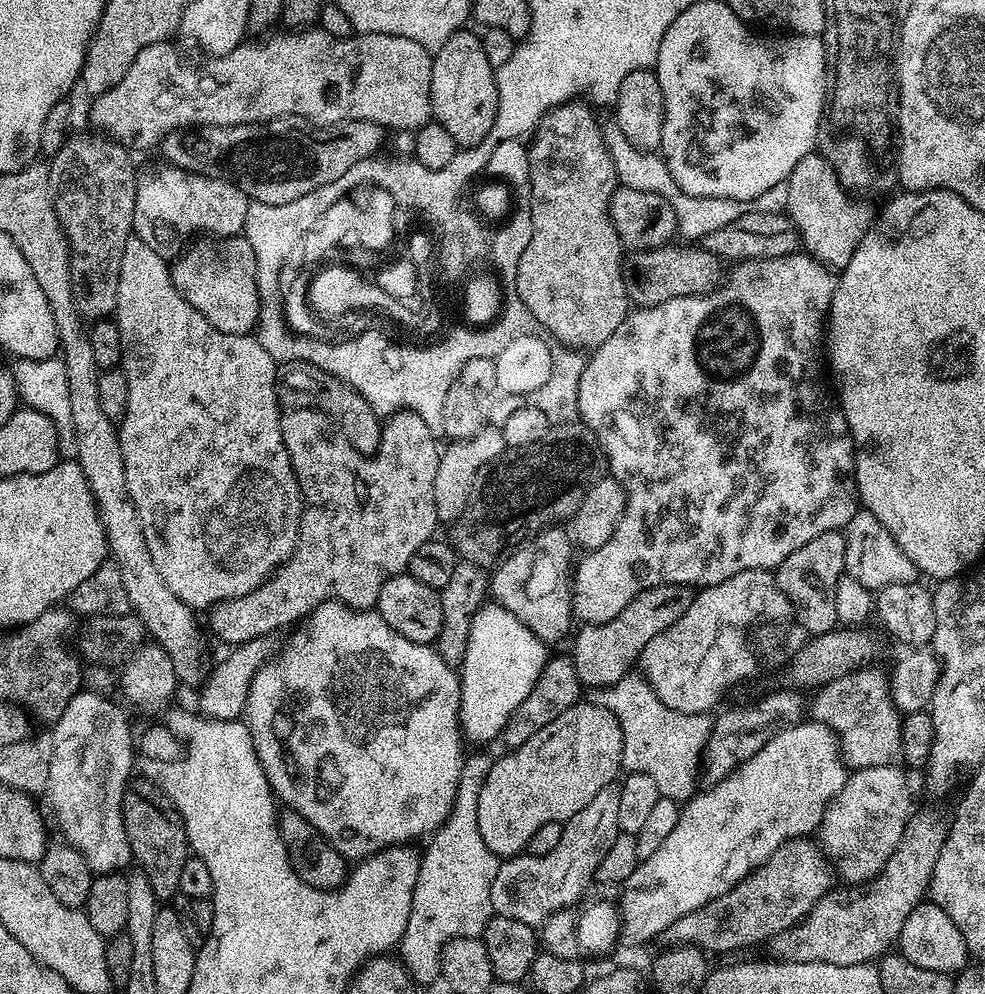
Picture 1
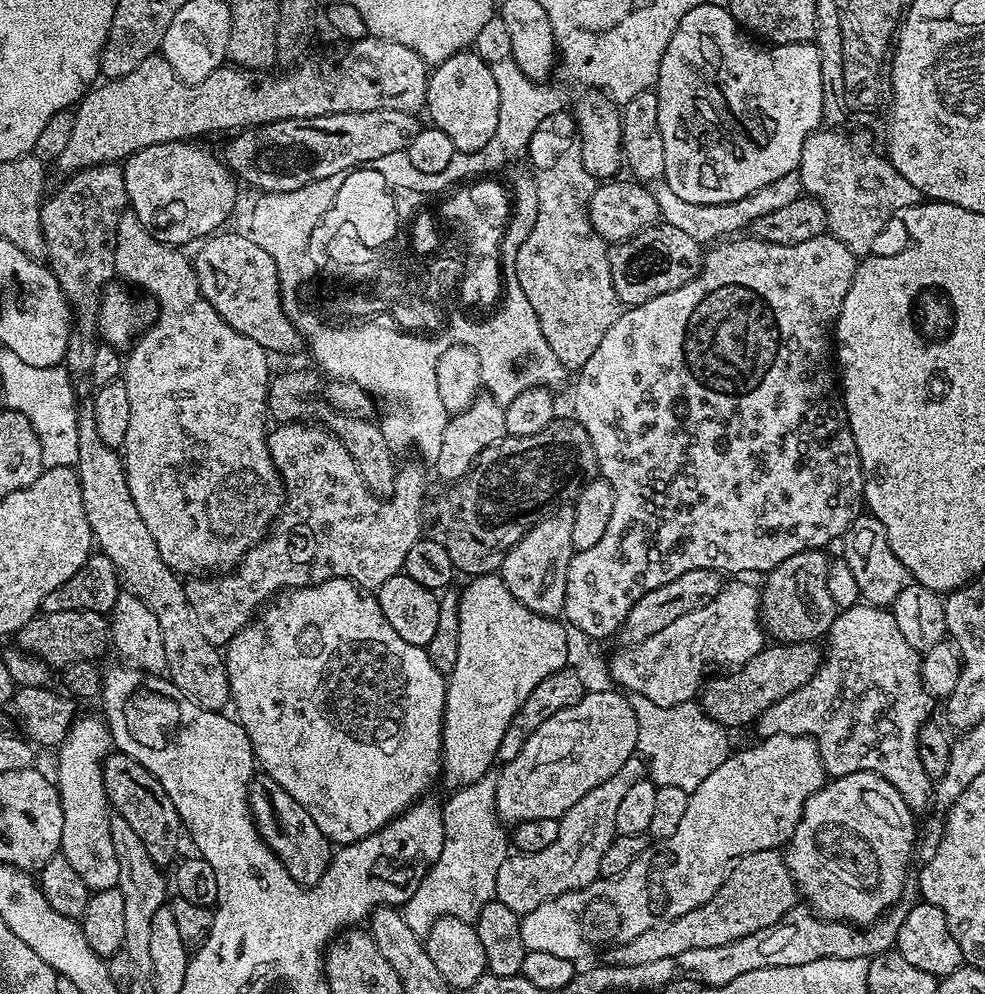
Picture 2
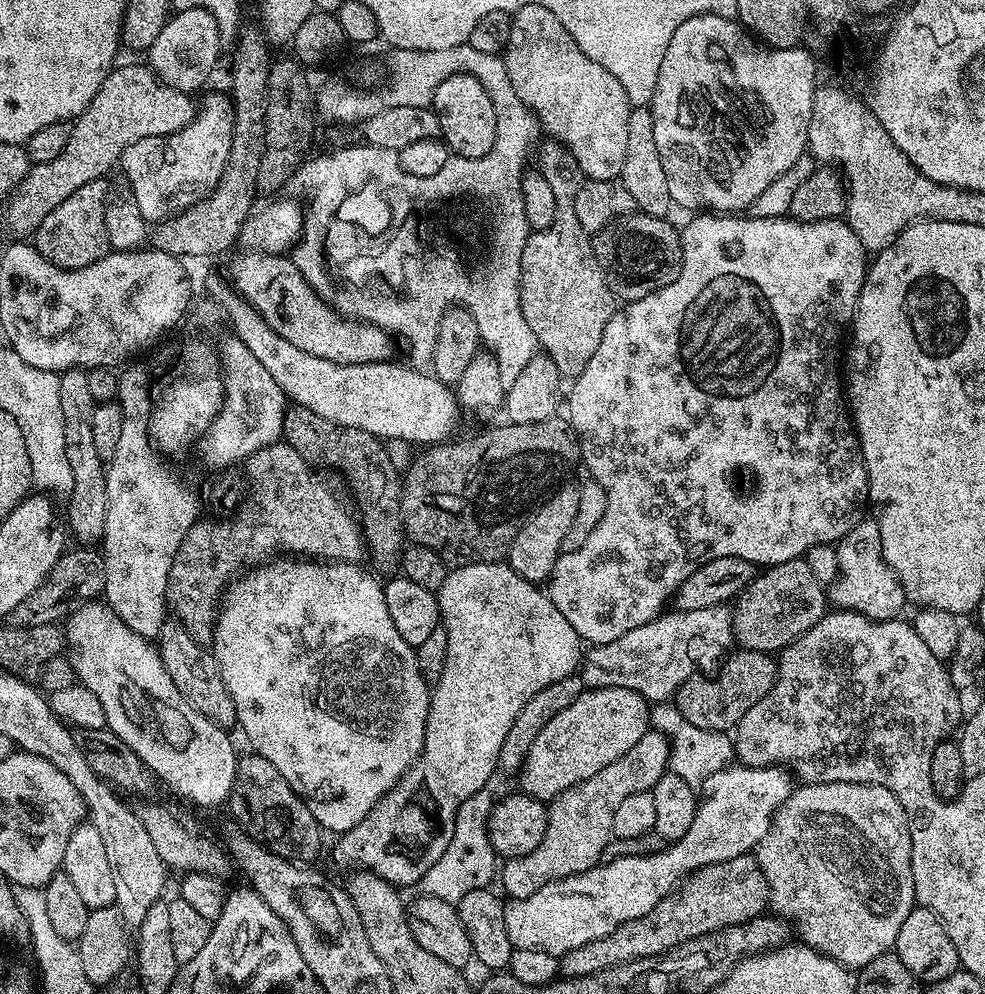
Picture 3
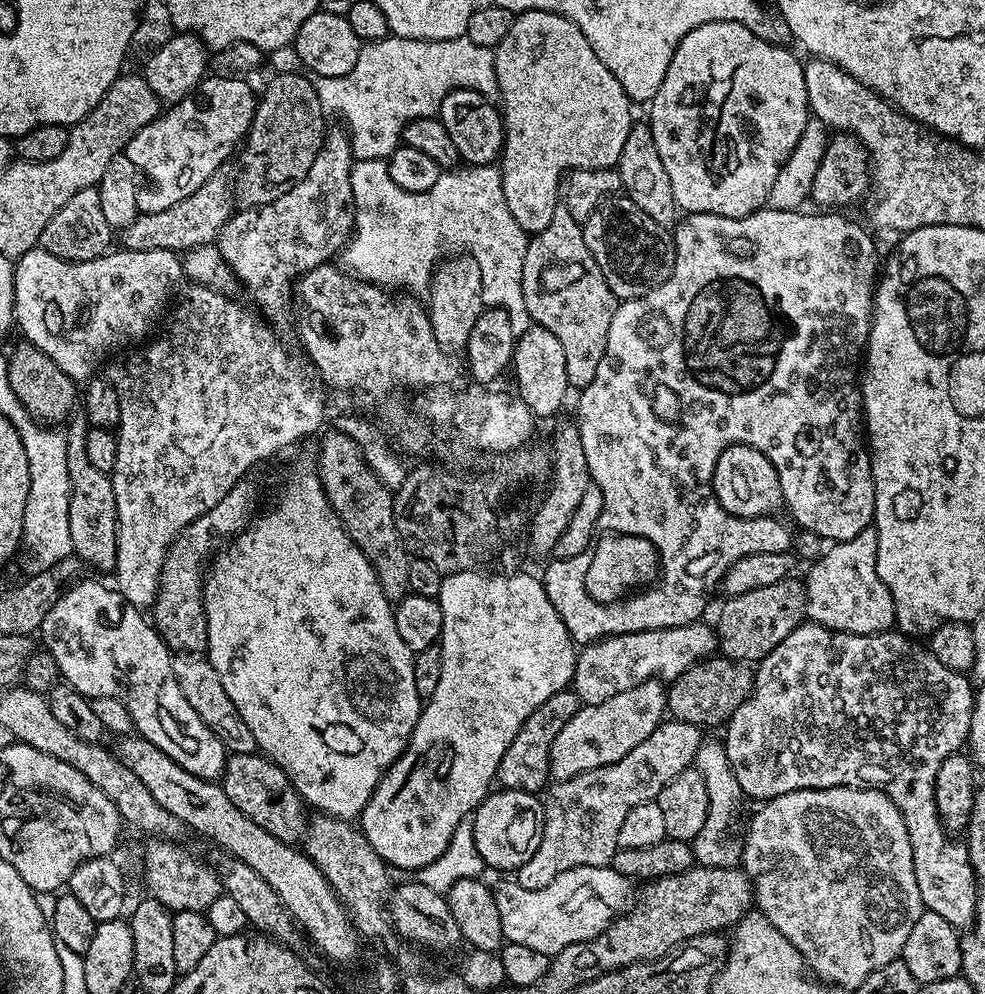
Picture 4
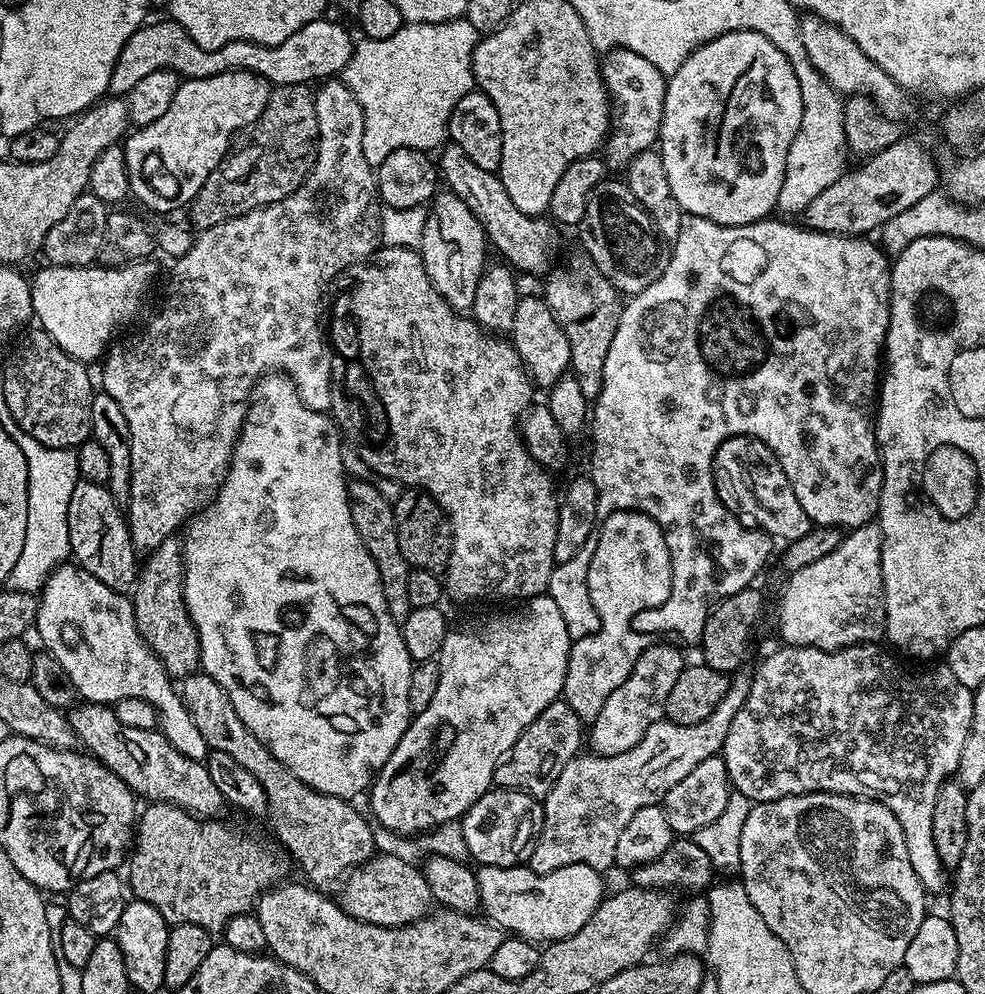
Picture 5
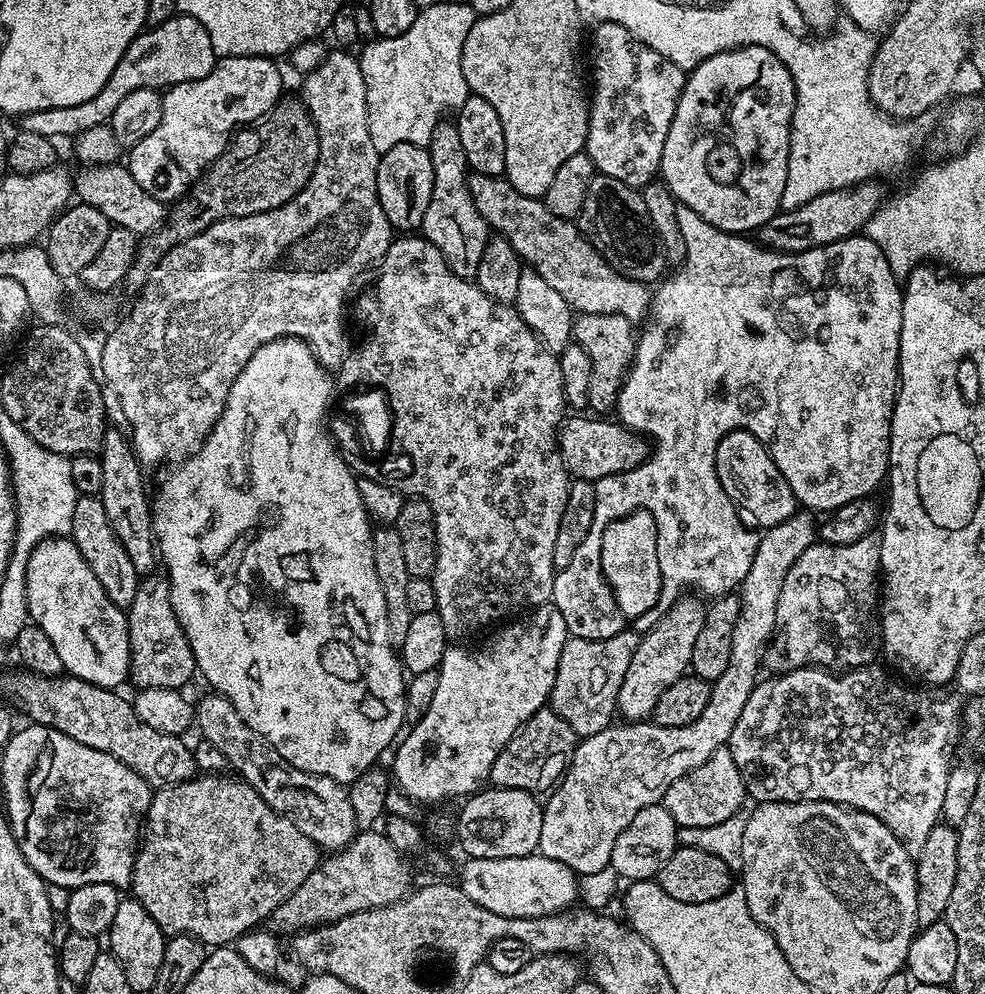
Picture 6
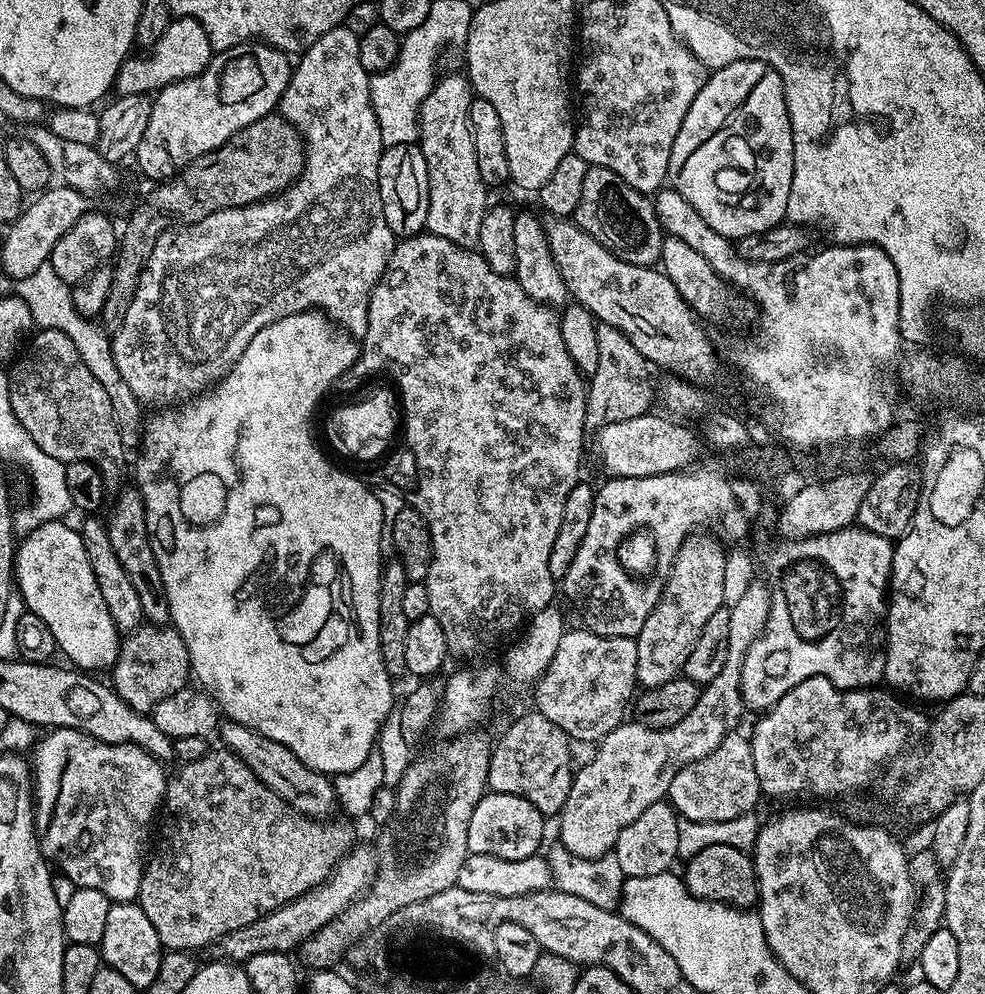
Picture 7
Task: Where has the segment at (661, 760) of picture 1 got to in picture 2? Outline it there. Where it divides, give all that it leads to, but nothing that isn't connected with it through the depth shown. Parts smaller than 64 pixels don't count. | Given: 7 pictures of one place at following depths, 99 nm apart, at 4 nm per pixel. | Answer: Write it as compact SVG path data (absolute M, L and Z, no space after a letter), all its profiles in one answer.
M631 697L634 714L638 718L636 751L642 757L646 772L657 785L678 786L689 790L702 786L706 777L714 774L730 754L729 729L714 722L699 703L678 706L658 706L650 698Z

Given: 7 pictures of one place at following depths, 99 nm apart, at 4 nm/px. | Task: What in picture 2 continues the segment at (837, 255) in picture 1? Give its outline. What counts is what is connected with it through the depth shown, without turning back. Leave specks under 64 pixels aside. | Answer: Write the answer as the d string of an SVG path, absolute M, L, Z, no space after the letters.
M817 130L808 135L802 146L800 155L800 181L804 192L813 200L819 202L828 215L827 231L836 236L844 245L856 255L864 258L873 251L876 239L884 232L884 227L891 222L892 216L899 217L904 209L912 208L921 203L922 197L918 189L910 186L902 174L892 165L887 155L872 152L868 144L860 136L847 136L844 130L832 130L836 132L824 132Z

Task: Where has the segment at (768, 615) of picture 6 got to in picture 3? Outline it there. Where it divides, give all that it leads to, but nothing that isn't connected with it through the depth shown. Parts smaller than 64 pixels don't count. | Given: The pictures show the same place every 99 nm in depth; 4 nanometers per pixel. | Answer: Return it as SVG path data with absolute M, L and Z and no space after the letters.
M649 730L642 738L638 738L638 742L631 750L626 750L626 754L618 758L618 762L610 762L610 766L598 770L594 778L586 778L570 790L566 790L561 796L557 796L548 808L548 825L542 842L538 842L538 846L534 846L530 854L522 858L514 858L503 865L498 880L504 883L505 890L509 892L507 895L513 900L530 898L534 890L542 890L542 886L546 886L551 880L563 880L565 876L573 876L575 872L585 872L597 867L601 863L601 856L608 844L614 839L612 834L614 814L618 806L622 806L622 802L626 802L626 798L632 794L651 792L658 778L662 778L669 768L670 741L668 737L662 735L661 732Z

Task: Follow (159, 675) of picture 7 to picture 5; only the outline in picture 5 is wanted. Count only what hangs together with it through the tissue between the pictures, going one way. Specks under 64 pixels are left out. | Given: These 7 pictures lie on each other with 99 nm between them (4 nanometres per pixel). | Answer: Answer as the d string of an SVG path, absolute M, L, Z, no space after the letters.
M176 536L166 538L151 552L139 569L131 593L132 609L144 645L162 662L173 678L193 676L201 671L198 630L186 610L184 601L184 546Z

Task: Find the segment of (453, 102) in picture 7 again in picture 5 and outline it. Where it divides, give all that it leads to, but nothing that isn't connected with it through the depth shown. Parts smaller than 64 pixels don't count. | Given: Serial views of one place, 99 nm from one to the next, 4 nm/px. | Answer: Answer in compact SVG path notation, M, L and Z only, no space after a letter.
M437 191L427 209L418 251L424 259L426 274L450 307L457 310L471 309L474 290L478 290L480 276L486 267L484 248L486 249L484 227L472 213L470 206L466 206L466 202L462 202L462 198L458 198L453 192Z

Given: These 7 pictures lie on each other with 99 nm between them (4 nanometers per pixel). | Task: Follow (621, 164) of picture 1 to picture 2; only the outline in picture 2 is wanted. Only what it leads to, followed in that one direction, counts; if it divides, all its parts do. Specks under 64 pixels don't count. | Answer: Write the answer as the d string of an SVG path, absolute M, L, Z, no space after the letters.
M799 171L786 174L782 178L777 178L775 182L770 182L770 186L762 186L754 194L746 198L738 198L734 202L722 202L721 204L699 204L698 202L685 202L683 198L678 198L670 186L660 182L655 185L656 201L660 211L660 220L663 223L674 226L677 230L683 230L689 238L694 238L702 246L711 245L721 238L732 238L743 230L751 229L753 222L762 218L764 214L774 214L782 210L782 206L790 206L790 202L799 200L804 187L800 181Z

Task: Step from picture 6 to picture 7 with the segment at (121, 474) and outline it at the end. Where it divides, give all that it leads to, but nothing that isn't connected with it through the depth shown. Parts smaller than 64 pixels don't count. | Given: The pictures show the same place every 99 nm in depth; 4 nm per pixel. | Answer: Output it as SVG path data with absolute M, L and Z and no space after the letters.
M135 486L121 487L116 496L116 505L112 508L112 514L106 518L108 533L110 534L110 546L114 546L114 554L126 574L130 577L130 583L142 602L142 614L149 624L167 625L172 619L170 614L170 602L166 598L166 586L162 586L162 574L158 570L158 562L154 558L154 550L150 542L150 534L146 530L146 510L144 499L140 489Z

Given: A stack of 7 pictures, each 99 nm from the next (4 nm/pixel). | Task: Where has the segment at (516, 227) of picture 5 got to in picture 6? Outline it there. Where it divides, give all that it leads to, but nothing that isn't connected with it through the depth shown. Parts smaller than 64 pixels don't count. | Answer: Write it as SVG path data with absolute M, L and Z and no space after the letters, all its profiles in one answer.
M477 172L469 175L468 189L474 198L474 206L478 206L478 212L482 214L489 229L506 237L510 246L514 246L514 250L520 255L521 261L538 274L542 274L548 285L554 286L554 290L558 290L558 294L562 294L562 298L566 298L566 302L577 313L622 314L633 322L643 321L647 317L653 297L649 285L643 280L631 280L618 274L618 270L614 270L605 262L602 254L588 241L579 227L573 221L558 218L558 214L550 214L543 199L514 190L512 183L504 176L483 176Z

